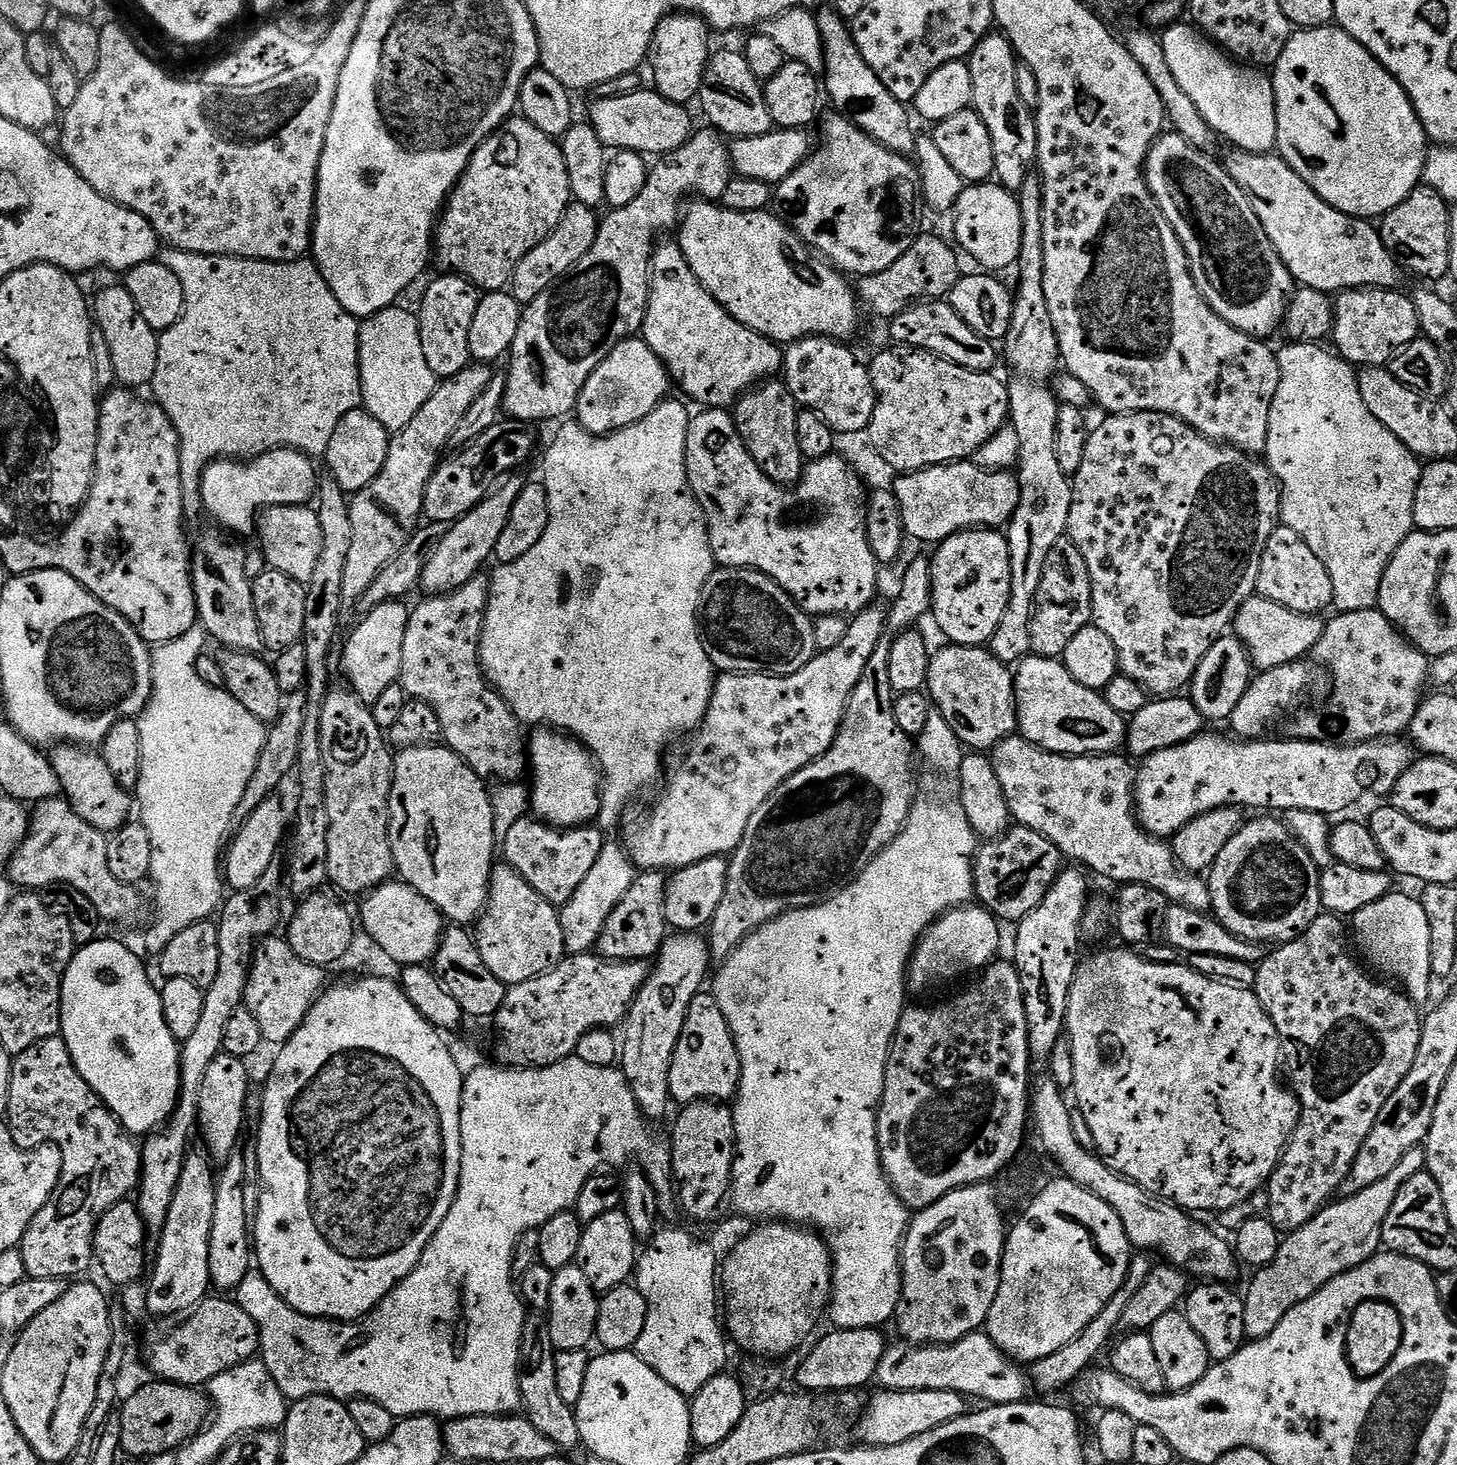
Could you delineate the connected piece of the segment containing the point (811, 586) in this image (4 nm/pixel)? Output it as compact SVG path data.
M709 408L700 410L700 413L693 415L688 421L688 433L686 434L686 470L688 471L688 484L692 492L696 495L696 501L702 506L704 517L708 523L708 537L712 553L716 559L717 565L721 568L752 568L755 572L766 574L776 582L779 588L786 590L790 598L796 603L803 612L815 618L818 616L846 616L853 617L856 613L868 607L877 599L876 596L876 571L878 565L874 554L870 550L868 541L868 521L866 519L866 485L860 479L858 474L852 469L843 458L837 454L827 456L821 460L811 461L805 467L800 481L791 486L781 486L775 484L750 458L746 446L736 429L736 421L731 411L723 408Z

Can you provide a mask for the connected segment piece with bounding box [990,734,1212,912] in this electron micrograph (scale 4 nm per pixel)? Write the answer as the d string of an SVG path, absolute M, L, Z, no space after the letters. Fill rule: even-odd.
M1013 734L991 749L990 759L1013 821L1019 827L1034 830L1042 834L1042 838L1054 842L1061 857L1068 859L1069 856L1072 859L1069 861L1083 866L1089 873L1097 872L1113 880L1116 886L1145 884L1161 892L1172 904L1181 904L1195 912L1208 912L1211 909L1207 879L1200 874L1185 872L1176 862L1171 843L1158 836L1149 836L1140 827L1134 807L1134 764L1127 755L1063 756L1042 750L1023 736Z

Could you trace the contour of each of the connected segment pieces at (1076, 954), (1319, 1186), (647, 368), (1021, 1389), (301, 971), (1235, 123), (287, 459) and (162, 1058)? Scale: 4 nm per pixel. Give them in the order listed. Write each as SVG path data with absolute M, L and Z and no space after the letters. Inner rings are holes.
M1068 867L1052 883L1040 905L1030 910L1030 914L1026 914L1015 925L1014 963L1022 982L1028 1027L1028 1054L1033 1061L1047 1062L1050 1054L1054 1054L1054 1046L1058 1046L1058 1042L1065 1035L1070 986L1074 982L1076 967L1082 959L1081 924L1084 913L1090 907L1089 877L1079 867Z
M1321 914L1301 936L1269 951L1266 959L1256 965L1254 991L1280 1035L1287 1067L1292 1067L1291 1087L1301 1107L1300 1121L1266 1185L1266 1216L1281 1234L1306 1226L1339 1193L1354 1158L1358 1158L1358 1150L1362 1150L1362 1142L1374 1130L1382 1106L1398 1090L1402 1078L1410 1074L1414 1054L1418 1054L1421 1009L1399 987L1381 982L1365 971L1361 961L1348 953L1348 944L1350 948L1345 921L1339 916Z
M642 338L623 340L586 378L574 413L575 423L583 426L591 436L609 436L611 432L621 432L646 418L669 395L670 377L664 363L650 350Z
M981 1330L979 1332L971 1332L968 1336L964 1336L961 1340L955 1340L952 1344L930 1344L927 1346L909 1346L907 1343L899 1342L900 1344L895 1344L895 1342L889 1343L888 1349L882 1354L882 1358L878 1362L878 1370L876 1371L875 1383L879 1385L881 1389L890 1392L909 1392L910 1390L950 1390L951 1392L960 1392L965 1398L973 1398L972 1396L977 1396L978 1399L984 1400L985 1405L991 1406L993 1404L1018 1404L1025 1399L1024 1396L1030 1392L1030 1380L1026 1375L1024 1377L1024 1372L1019 1363L1013 1360L1011 1356L1007 1356L995 1342L993 1342L990 1337L988 1337L987 1331Z
M273 934L257 943L252 953L252 969L248 975L248 985L244 995L243 1007L254 1014L262 1029L264 1044L283 1044L302 1026L306 1014L326 987L325 969L310 962L302 962L294 950L290 950L287 939Z
M1186 22L1169 25L1161 35L1161 44L1178 86L1189 95L1213 132L1232 142L1239 151L1266 154L1275 149L1276 99L1271 77L1265 71L1232 59L1198 28Z
M276 448L273 452L251 457L247 462L233 462L228 458L216 460L200 478L203 511L228 528L232 524L232 496L246 511L253 513L273 504L307 505L317 495L318 471L312 464L315 463L295 448Z
M97 938L88 944L81 944L77 947L62 982L62 994L60 995L60 1036L64 1039L66 1046L70 1050L70 1058L74 1062L78 1074L82 1074L82 1078L86 1078L90 1090L94 1090L94 1094L98 1094L98 1098L102 1103L112 1111L113 1116L120 1123L125 1133L131 1134L136 1138L143 1138L163 1128L168 1123L168 1119L172 1116L172 1111L176 1108L176 1103L180 1097L181 1045L174 1038L174 1034L170 1034L170 1026L166 1026L166 1018L162 1014L160 988L157 985L152 985L152 980L148 977L148 972L144 969L143 962L126 945L119 944L116 940Z

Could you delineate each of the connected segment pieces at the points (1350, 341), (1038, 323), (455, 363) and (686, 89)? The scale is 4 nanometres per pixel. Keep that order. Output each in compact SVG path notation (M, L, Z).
M1352 288L1349 292L1339 293L1335 297L1335 320L1332 323L1331 343L1335 351L1344 360L1353 366L1366 368L1379 368L1391 365L1399 352L1408 344L1412 344L1421 335L1420 323L1418 322L1418 310L1414 310L1414 302L1411 295L1403 291L1390 288Z
M1033 174L1022 182L1018 193L1022 210L1022 250L1018 261L1020 281L1014 284L1012 301L1012 321L1008 335L1002 341L1002 352L1008 355L1008 364L1016 377L1008 384L1008 415L1010 427L1018 430L1018 479L1020 481L1020 497L1018 510L1014 510L1012 521L1006 526L1008 545L1010 546L1010 602L1006 602L1006 614L1002 614L1002 622L998 622L998 630L990 642L990 651L1003 664L1015 666L1032 651L1030 646L1030 622L1032 612L1036 609L1038 585L1042 582L1042 569L1046 566L1046 558L1050 550L1054 550L1054 542L1065 539L1070 518L1070 502L1072 501L1072 481L1058 466L1056 450L1056 434L1058 432L1058 410L1060 401L1056 398L1053 380L1061 367L1058 334L1054 330L1054 322L1050 322L1050 306L1046 306L1046 290L1042 287L1044 273L1044 247L1042 246L1042 185L1039 175Z
M440 274L437 280L429 282L420 300L418 319L422 334L422 355L440 380L458 374L458 370L467 368L472 360L470 326L474 322L474 310L478 310L481 295L481 289L466 277Z
M691 13L670 14L660 20L649 48L648 62L655 74L654 88L661 96L672 103L687 105L699 95L708 57L712 52L708 35L710 30L707 24Z

